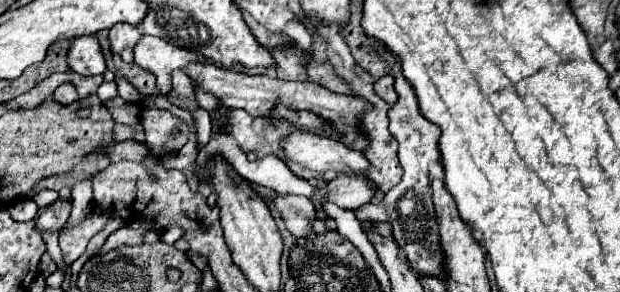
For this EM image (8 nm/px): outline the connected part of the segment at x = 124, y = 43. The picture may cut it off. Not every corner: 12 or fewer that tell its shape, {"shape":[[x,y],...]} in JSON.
{"shape":[[138,26],[110,28],[112,52],[132,62],[132,48],[143,35]]}

